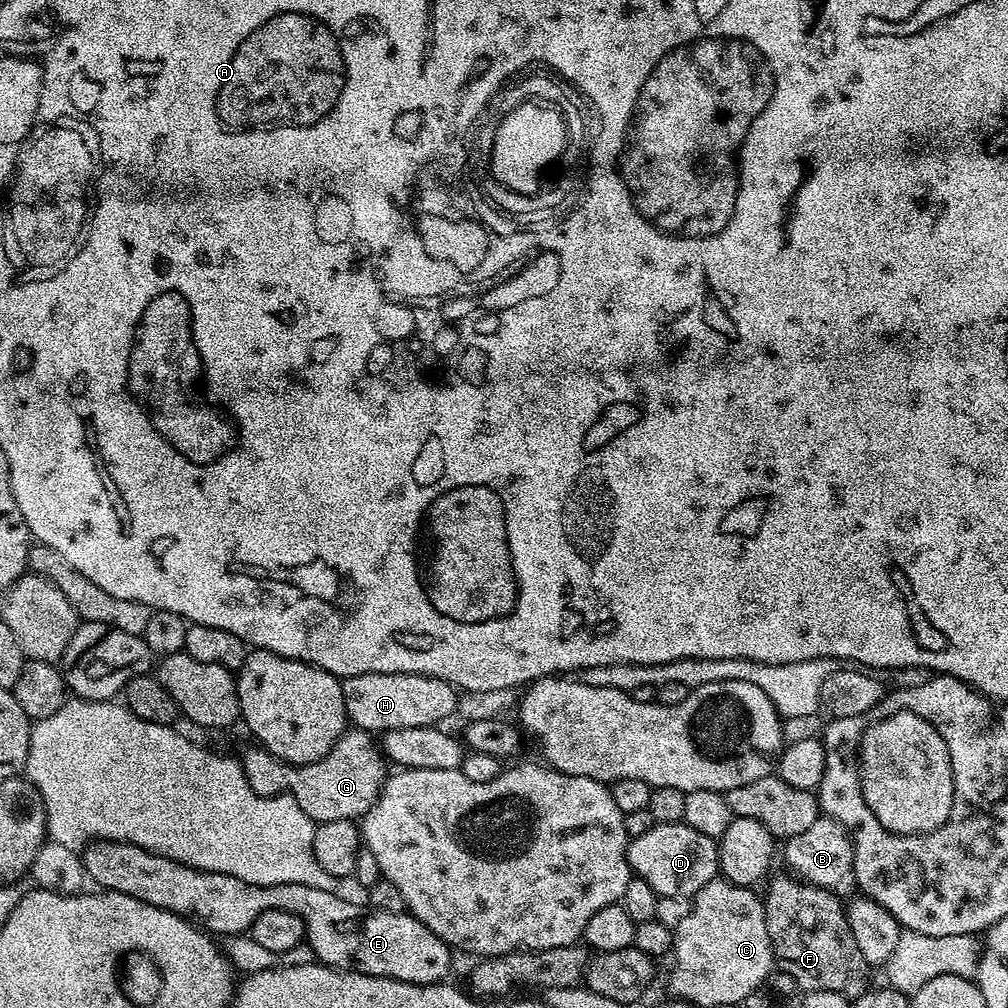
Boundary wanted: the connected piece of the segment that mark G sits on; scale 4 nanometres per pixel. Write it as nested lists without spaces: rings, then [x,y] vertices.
[[[352,726],[340,735],[338,742],[334,742],[330,754],[326,754],[326,758],[318,758],[318,762],[288,764],[259,746],[246,749],[239,761],[244,768],[246,782],[250,782],[260,796],[292,796],[316,824],[359,821],[380,797],[386,779],[386,757],[377,745],[376,748],[372,745],[372,740],[373,733]]]

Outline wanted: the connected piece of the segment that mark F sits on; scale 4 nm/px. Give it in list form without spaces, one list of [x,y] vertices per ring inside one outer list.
[[[791,874],[783,875],[773,875],[767,881],[768,893],[762,896],[766,930],[770,934],[772,955],[778,961],[779,971],[790,974],[804,992],[834,990],[849,998],[861,996],[870,987],[870,965],[858,951],[854,934],[850,934],[841,897],[833,889],[805,884]]]

